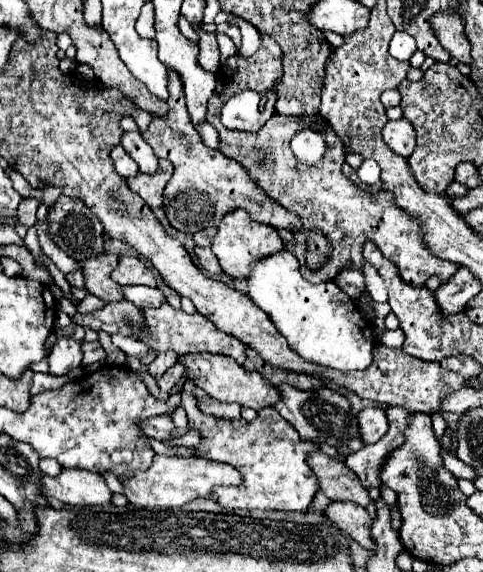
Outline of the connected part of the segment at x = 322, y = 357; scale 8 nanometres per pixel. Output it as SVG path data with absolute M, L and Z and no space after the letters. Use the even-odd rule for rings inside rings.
M289 251L255 261L247 285L253 303L273 319L289 347L305 361L337 371L367 369L373 363L373 329L361 317L357 305L353 301L341 303L341 289L333 281L315 285L303 279L299 261Z

